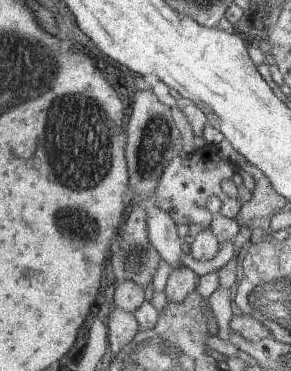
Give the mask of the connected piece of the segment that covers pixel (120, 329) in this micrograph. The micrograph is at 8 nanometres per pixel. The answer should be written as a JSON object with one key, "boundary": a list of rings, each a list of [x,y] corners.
{"boundary":[[[117,308],[109,315],[108,329],[107,346],[110,347],[113,355],[128,348],[130,341],[140,330],[134,312],[130,313]]]}

